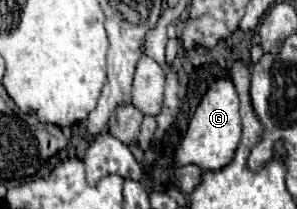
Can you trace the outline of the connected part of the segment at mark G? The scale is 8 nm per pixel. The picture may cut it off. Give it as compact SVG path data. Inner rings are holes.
M229 79L215 81L205 97L201 99L195 115L189 121L189 129L175 153L175 165L197 165L203 171L217 171L235 155L235 149L241 141L241 117L239 117L239 95L235 85Z

